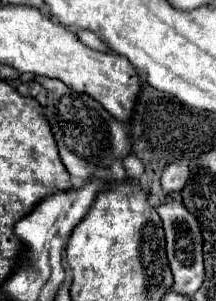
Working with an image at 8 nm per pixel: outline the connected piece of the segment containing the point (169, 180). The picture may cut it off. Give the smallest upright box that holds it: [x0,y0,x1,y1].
[160,158,190,194]

